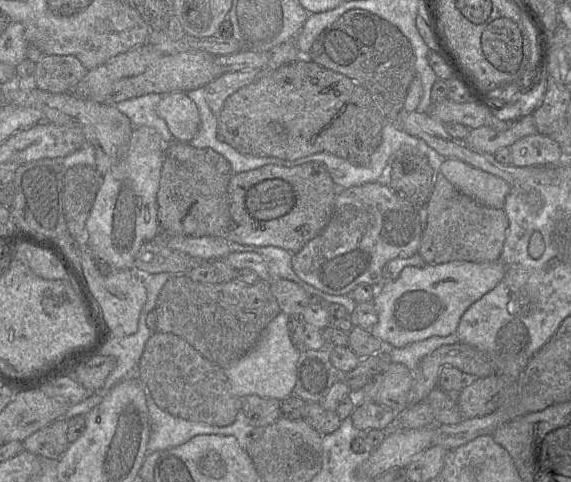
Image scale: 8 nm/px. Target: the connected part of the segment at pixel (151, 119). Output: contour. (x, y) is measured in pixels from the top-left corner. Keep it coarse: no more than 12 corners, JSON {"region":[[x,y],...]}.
{"region":[[163,95],[119,101],[134,127],[153,128],[164,144],[174,138],[157,107]]}

